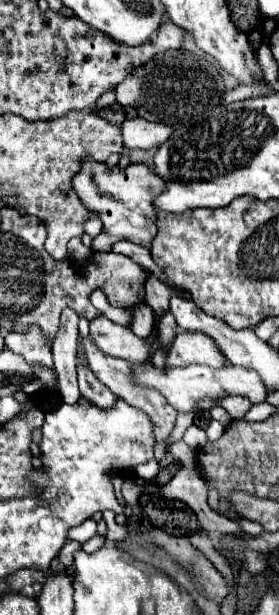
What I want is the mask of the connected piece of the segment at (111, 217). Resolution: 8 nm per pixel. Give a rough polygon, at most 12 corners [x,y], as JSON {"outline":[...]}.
{"outline":[[96,159],[72,177],[104,223],[92,249],[120,239],[150,249],[152,199],[166,185],[146,163]]}

